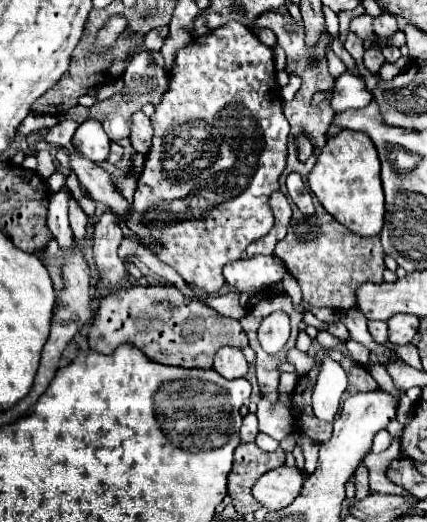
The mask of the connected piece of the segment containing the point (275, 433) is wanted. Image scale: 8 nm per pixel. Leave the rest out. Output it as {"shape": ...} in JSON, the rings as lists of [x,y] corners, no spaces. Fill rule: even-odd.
{"shape":[[[268,399],[258,401],[256,417],[258,417],[260,431],[274,437],[276,441],[282,441],[288,433],[292,433],[292,427],[294,427],[292,413],[280,401],[276,401],[276,403],[272,403]]]}

